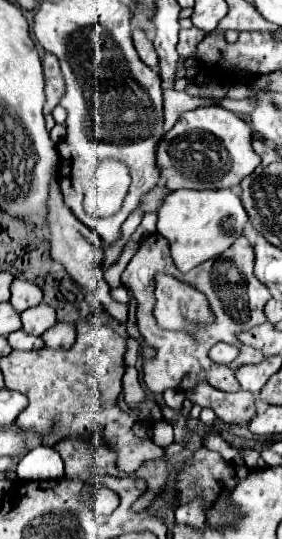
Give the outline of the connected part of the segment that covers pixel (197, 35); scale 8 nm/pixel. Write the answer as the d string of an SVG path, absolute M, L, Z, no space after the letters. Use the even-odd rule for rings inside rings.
M189 28L189 30L181 30L179 32L179 44L177 44L177 52L181 58L189 58L197 54L197 44L205 38L207 34L199 28Z

